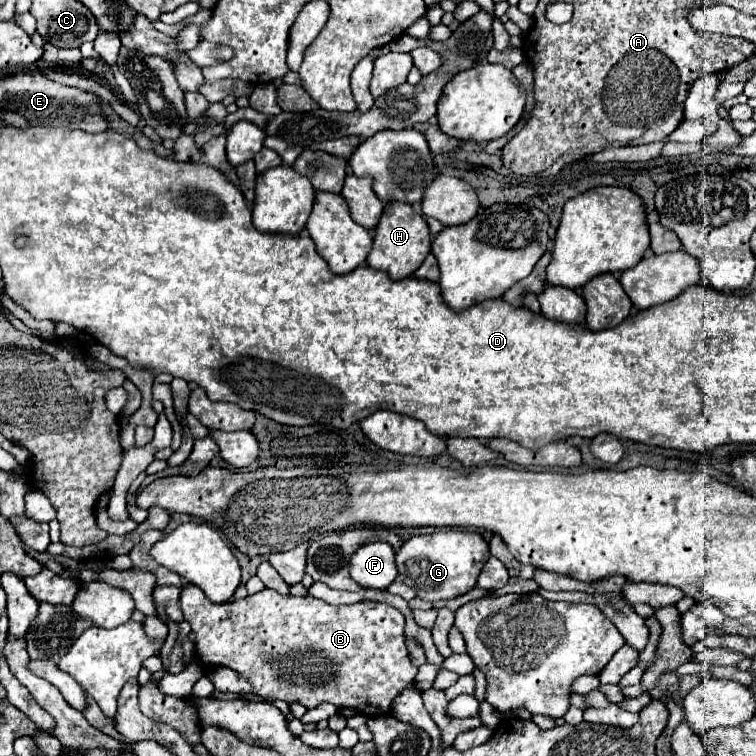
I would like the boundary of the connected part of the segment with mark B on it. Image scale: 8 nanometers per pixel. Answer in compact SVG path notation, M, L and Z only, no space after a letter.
M183 585L181 609L185 621L189 621L197 635L195 653L205 665L231 667L241 673L253 685L253 693L273 701L283 699L287 703L303 703L307 709L319 703L333 703L335 707L353 707L367 717L385 715L391 709L393 699L413 685L417 667L411 663L403 639L405 617L387 603L359 601L353 605L329 605L311 595L283 597L273 589L263 589L245 599L229 603L211 603L197 585Z

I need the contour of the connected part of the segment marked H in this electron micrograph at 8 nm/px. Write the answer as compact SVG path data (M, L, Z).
M401 201L385 203L379 225L375 227L373 249L367 257L367 265L389 273L391 279L405 279L405 277L411 277L421 267L429 251L431 251L431 233L425 217L417 213L411 205L405 205Z

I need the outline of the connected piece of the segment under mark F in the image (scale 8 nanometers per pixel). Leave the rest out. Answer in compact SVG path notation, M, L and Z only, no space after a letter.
M373 541L361 545L349 561L349 575L363 587L387 589L395 577L395 551L385 541Z

